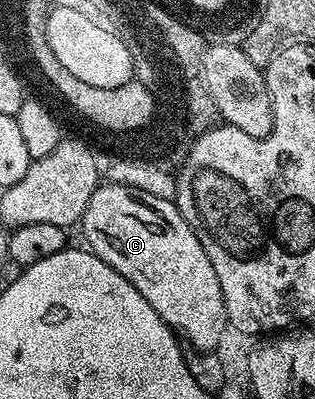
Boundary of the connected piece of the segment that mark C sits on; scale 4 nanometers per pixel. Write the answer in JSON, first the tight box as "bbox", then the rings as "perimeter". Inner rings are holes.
{"bbox":[83,183,229,354],"perimeter":[[[101,183],[84,211],[83,243],[102,262],[126,278],[154,310],[201,354],[211,353],[229,327],[218,274],[202,250],[202,242],[171,200],[135,192],[121,184]]]}

